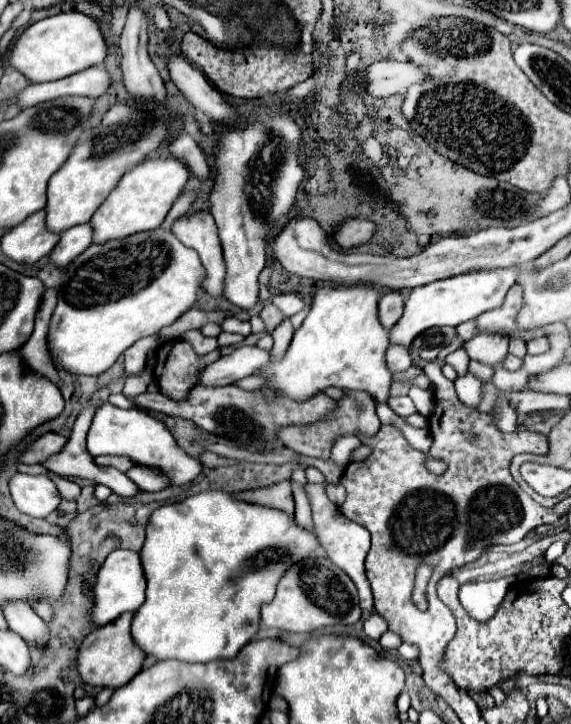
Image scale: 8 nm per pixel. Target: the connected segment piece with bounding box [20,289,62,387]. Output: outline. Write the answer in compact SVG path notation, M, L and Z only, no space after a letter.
M46 289L42 295L42 303L40 309L36 313L36 327L32 337L22 345L20 355L24 359L24 363L42 373L44 377L48 377L52 383L56 383L58 387L62 387L60 375L56 371L56 365L48 353L48 345L46 345L46 337L48 337L48 327L50 327L50 317L52 317L52 309L56 307L56 291L54 289Z

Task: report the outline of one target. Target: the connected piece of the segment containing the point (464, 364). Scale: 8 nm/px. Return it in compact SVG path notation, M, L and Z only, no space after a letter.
M460 347L460 349L456 349L454 353L450 353L450 355L448 355L448 363L458 371L458 375L468 373L469 362L470 358L464 347Z

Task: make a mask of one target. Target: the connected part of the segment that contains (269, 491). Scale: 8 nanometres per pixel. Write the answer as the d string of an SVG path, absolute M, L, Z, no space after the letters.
M280 481L280 483L270 485L270 487L248 489L248 491L236 493L234 497L240 501L282 509L288 515L294 515L294 497L292 497L292 489L290 489L290 481Z

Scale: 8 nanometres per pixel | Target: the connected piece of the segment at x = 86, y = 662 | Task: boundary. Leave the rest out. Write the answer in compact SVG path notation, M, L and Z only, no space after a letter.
M124 613L114 623L96 627L84 639L84 643L78 651L78 671L84 679L84 683L96 685L96 687L118 689L118 687L126 685L136 673L140 673L146 653L132 641L132 633L130 633L132 617L134 617L134 613Z

